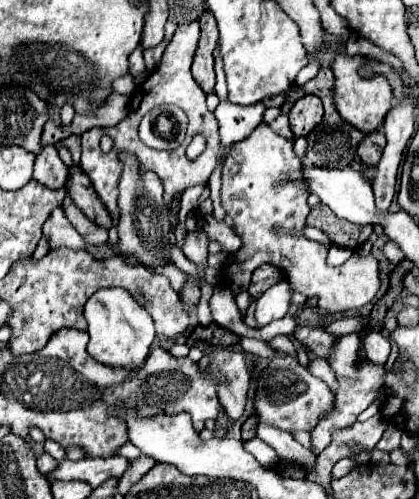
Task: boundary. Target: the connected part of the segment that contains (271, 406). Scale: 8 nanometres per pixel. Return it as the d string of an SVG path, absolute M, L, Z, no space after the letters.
M282 355L270 359L270 363L260 371L256 381L256 397L254 407L260 415L260 419L272 427L284 429L284 431L312 431L314 425L322 419L324 413L334 403L334 395L328 389L328 385L314 375L306 367L298 363L296 357Z

